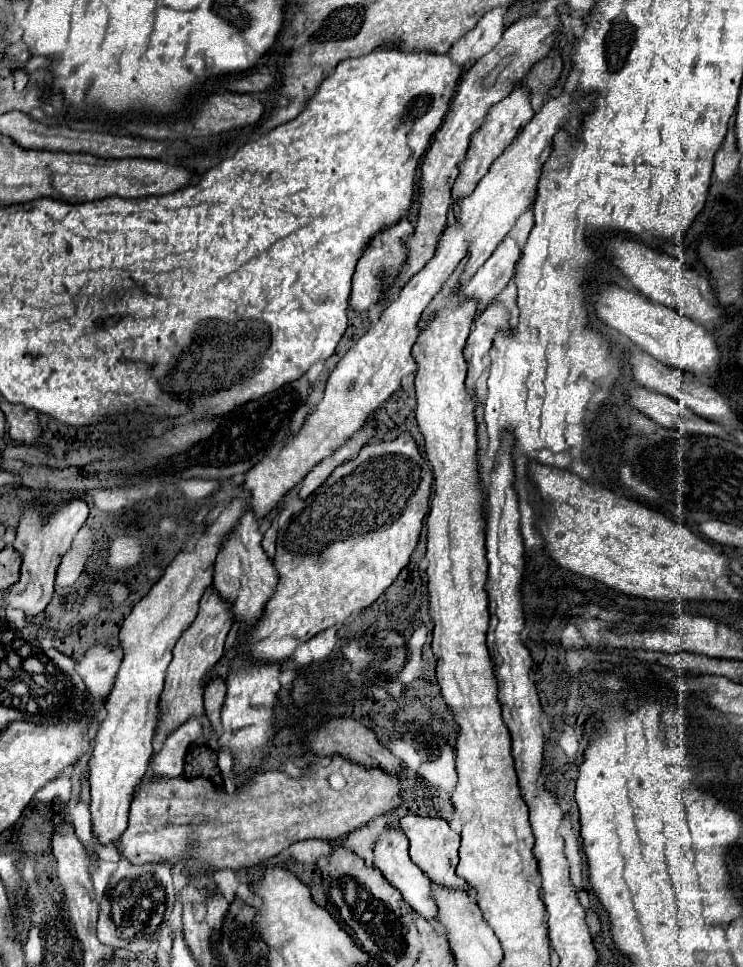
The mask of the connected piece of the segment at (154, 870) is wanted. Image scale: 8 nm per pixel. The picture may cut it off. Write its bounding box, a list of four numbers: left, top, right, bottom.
[98,858,174,948]

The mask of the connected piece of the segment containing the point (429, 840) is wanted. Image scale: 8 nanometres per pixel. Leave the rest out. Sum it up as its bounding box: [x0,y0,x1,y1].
[400,814,470,892]

